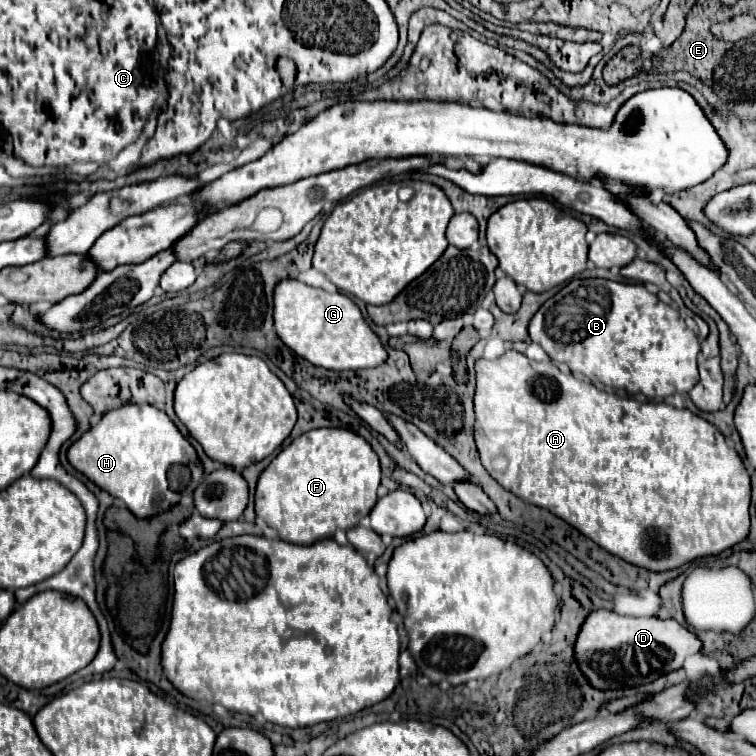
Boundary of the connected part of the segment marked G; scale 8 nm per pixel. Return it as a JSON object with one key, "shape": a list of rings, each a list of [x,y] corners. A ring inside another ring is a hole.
{"shape":[[[286,278],[274,288],[274,326],[278,338],[304,360],[328,370],[356,370],[380,366],[386,350],[370,330],[358,306],[342,292],[312,288],[300,280]]]}

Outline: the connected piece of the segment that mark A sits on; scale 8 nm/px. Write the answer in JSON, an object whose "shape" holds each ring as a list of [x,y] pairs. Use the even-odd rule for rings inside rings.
{"shape":[[[506,350],[496,360],[480,358],[474,364],[474,368],[476,368],[476,392],[474,392],[474,414],[476,414],[474,438],[476,438],[476,448],[478,448],[478,454],[482,458],[482,466],[488,470],[488,474],[502,488],[516,494],[518,498],[522,498],[528,504],[546,508],[548,512],[556,514],[558,518],[562,518],[564,522],[574,526],[578,532],[582,532],[584,536],[594,540],[598,546],[602,546],[606,552],[610,552],[610,554],[614,554],[614,556],[618,556],[618,558],[622,558],[622,560],[626,560],[630,564],[652,570],[652,572],[672,570],[672,568],[678,568],[678,566],[682,566],[686,562],[692,562],[696,558],[720,554],[722,550],[732,548],[734,544],[738,544],[738,542],[742,542],[746,538],[746,534],[750,530],[750,514],[748,514],[750,476],[748,476],[740,456],[736,454],[736,450],[726,444],[724,436],[718,432],[716,426],[712,426],[710,422],[706,422],[704,418],[692,414],[686,408],[678,410],[674,406],[654,404],[654,402],[640,404],[635,399],[608,394],[604,390],[594,388],[592,384],[584,384],[584,382],[576,380],[574,376],[577,377],[577,375],[582,374],[570,372],[570,368],[566,364],[560,362],[560,365],[556,366],[552,366],[550,360],[544,360],[544,362],[528,360],[522,352],[516,352],[516,350]]]}

